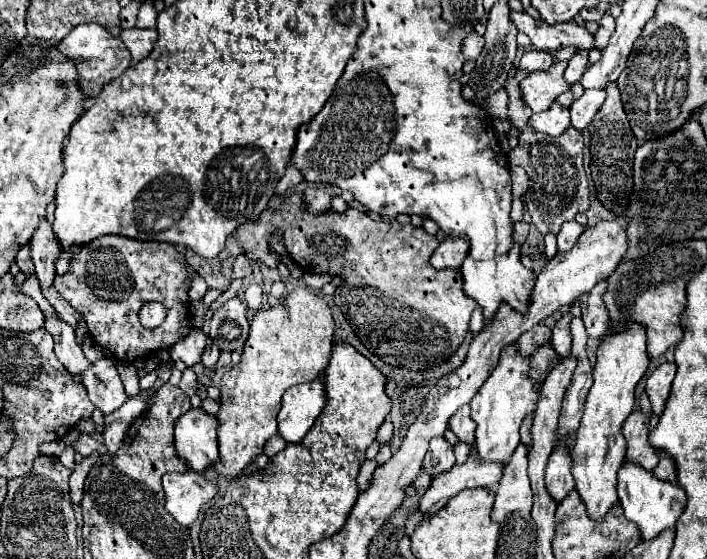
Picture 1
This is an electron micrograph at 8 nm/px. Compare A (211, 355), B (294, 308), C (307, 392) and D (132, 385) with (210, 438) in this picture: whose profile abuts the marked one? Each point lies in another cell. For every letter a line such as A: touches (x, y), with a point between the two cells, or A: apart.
A: apart
B: touches (217, 440)
C: apart
D: apart

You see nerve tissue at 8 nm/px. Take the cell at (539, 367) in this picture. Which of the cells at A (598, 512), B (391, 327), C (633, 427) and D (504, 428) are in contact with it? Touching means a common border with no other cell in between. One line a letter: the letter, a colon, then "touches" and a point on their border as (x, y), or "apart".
A: apart
B: apart
C: apart
D: touches (529, 372)

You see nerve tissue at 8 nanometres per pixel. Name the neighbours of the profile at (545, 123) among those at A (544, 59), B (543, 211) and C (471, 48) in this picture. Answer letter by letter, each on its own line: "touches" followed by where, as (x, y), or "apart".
A: apart
B: touches (543, 132)
C: apart

